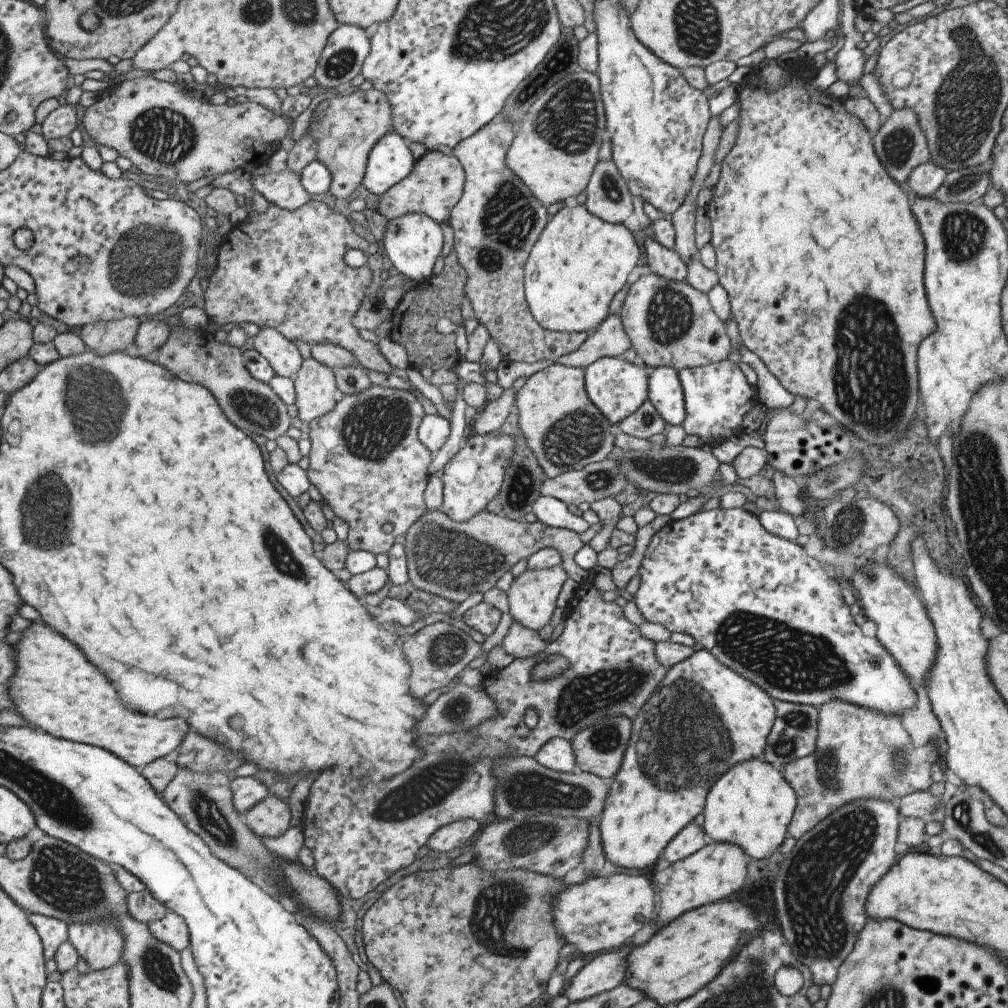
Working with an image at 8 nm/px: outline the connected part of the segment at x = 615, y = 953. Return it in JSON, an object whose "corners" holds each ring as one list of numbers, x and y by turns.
{"corners":[[633,944,588,958,585,965,572,976,562,995,573,1004,621,985,627,970,627,954,631,948]]}

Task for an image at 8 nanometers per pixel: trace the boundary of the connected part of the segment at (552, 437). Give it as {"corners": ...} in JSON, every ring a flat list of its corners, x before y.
{"corners":[[554,363,531,374,516,390,514,406,518,413,517,426,521,429,529,450,533,452,533,456,546,478,555,478,571,468,579,470,586,464,601,462,608,457,614,447,615,425,609,422,605,416,601,416,597,408,589,402,584,391,582,368,571,368]]}

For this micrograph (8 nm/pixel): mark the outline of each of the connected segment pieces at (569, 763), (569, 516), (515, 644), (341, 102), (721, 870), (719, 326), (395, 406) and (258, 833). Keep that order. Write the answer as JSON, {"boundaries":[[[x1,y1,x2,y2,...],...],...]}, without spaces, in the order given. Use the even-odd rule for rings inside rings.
{"boundaries":[[[555,737,547,740,535,754,534,759,545,768,555,772,571,773,575,759,570,741]],[[540,495,532,504,532,513,536,520,542,522,545,526,567,528,576,533,589,528,589,525,582,517,569,512,566,505,553,497]],[[511,618,511,624,501,641,501,647,513,658,531,658,545,650,547,641,541,640,537,631,521,626]],[[357,89,345,96,329,95,317,104,311,120,315,120,315,124,308,126,306,133,315,142,314,160,321,162,331,174,327,192,335,200,345,200,362,182,369,148,375,140,393,131,391,106,383,92]],[[712,842,705,843,685,858,669,864,665,869,655,872,653,885,656,896,659,896,659,912,653,920,653,928,657,926,665,926,671,920,675,920,679,914,709,904,713,900,721,900,725,896,737,892,743,886,745,880,745,872,747,872,747,864,749,858,745,852,729,842]],[[646,269,638,270,631,279,617,316,631,342,631,348,648,369,650,366,684,369,705,366,725,360,729,355,729,338,725,333,725,322,711,310,707,295,693,289,686,281,667,280]],[[371,384,359,394,341,394,331,412,308,422,311,448,306,476,333,514,347,524,348,548,369,550,369,554,374,555,387,553,397,538,423,514,427,466,433,457,417,438,417,426,424,415,423,406,413,392],[383,524,391,524,391,532,383,532]],[[269,793,255,806,244,812,243,822,256,837,277,838,289,827,289,808,287,802]]]}

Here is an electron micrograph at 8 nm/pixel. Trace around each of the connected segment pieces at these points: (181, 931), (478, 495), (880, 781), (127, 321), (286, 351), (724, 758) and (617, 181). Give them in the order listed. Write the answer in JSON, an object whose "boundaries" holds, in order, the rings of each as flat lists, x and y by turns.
{"boundaries":[[[166,911,161,920,148,923,148,930,155,940,170,946,173,950,179,952,189,949,187,925,183,918,171,911]],[[497,432,469,435,438,474,442,484,440,510,443,514,453,522,465,522,473,514,483,511,486,504,496,498,513,452,515,452,513,436]],[[829,700,819,707,813,752,785,764,781,770,796,796,786,836,797,840,833,810,853,800,875,798,895,804,903,796,928,790,930,768,941,763,937,744,925,742,923,746,913,746,901,724,901,717,895,717,895,714,887,717,887,714,841,700]],[[124,315,115,322,85,324,80,328,78,337,97,356,107,356,132,346,139,324,137,317]],[[273,328,259,329,252,338,252,346,267,360,277,376,290,378,301,366,302,359,297,348]],[[701,648,669,667,659,684,630,720,631,734,621,764,609,781,603,810,597,818,603,854,615,868,623,870,649,868,667,842,702,812,707,791,715,780,731,766,763,752,775,718,772,698]],[[611,160,595,162,584,193,584,207,599,220,622,224,633,214,632,194]]]}

